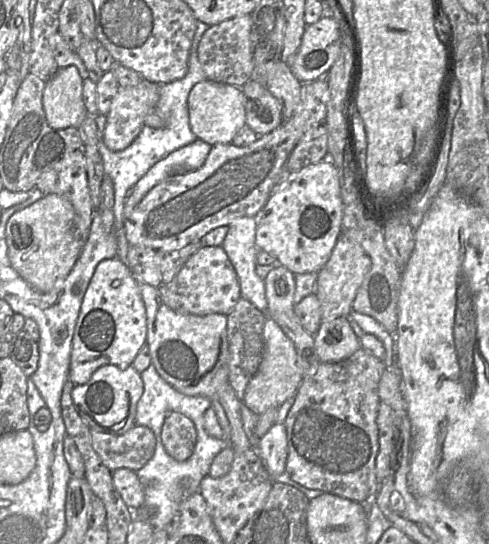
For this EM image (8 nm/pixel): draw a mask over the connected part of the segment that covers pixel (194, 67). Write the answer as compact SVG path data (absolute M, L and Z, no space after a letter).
M197 22L196 31L190 48L188 71L186 75L179 80L159 85L159 100L155 108L159 110L160 117L165 120L165 126L163 128L151 128L144 125L139 135L127 148L122 151L114 152L108 149L103 142L107 121L106 115L97 114L94 117L97 124L98 151L103 161L104 174L112 179L114 186L114 224L112 226L112 232L115 234L118 243L116 257L126 264L129 243L126 239L124 229L124 204L129 189L132 188L159 160L163 159L171 152L197 140L189 124L187 99L191 88L196 83L206 80L198 60L198 45L202 35L209 27L209 25L203 22Z

